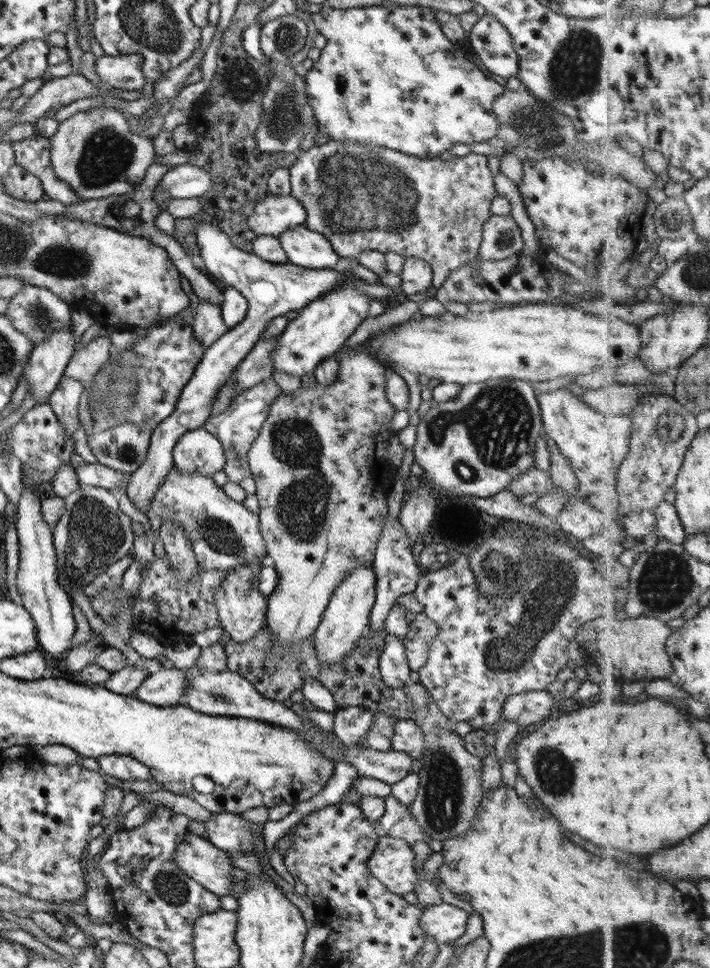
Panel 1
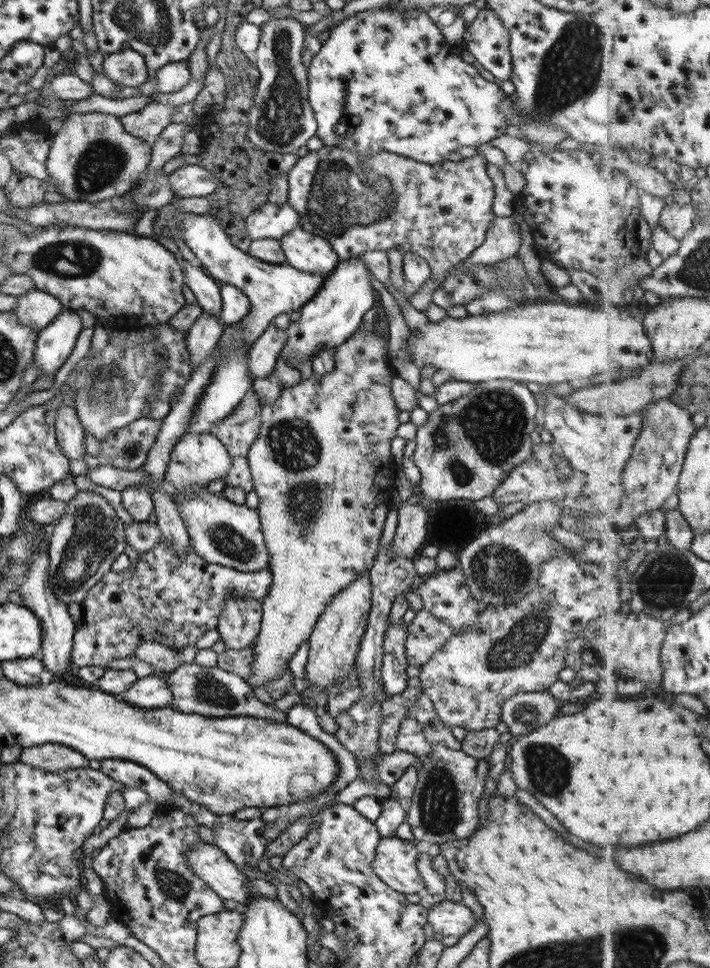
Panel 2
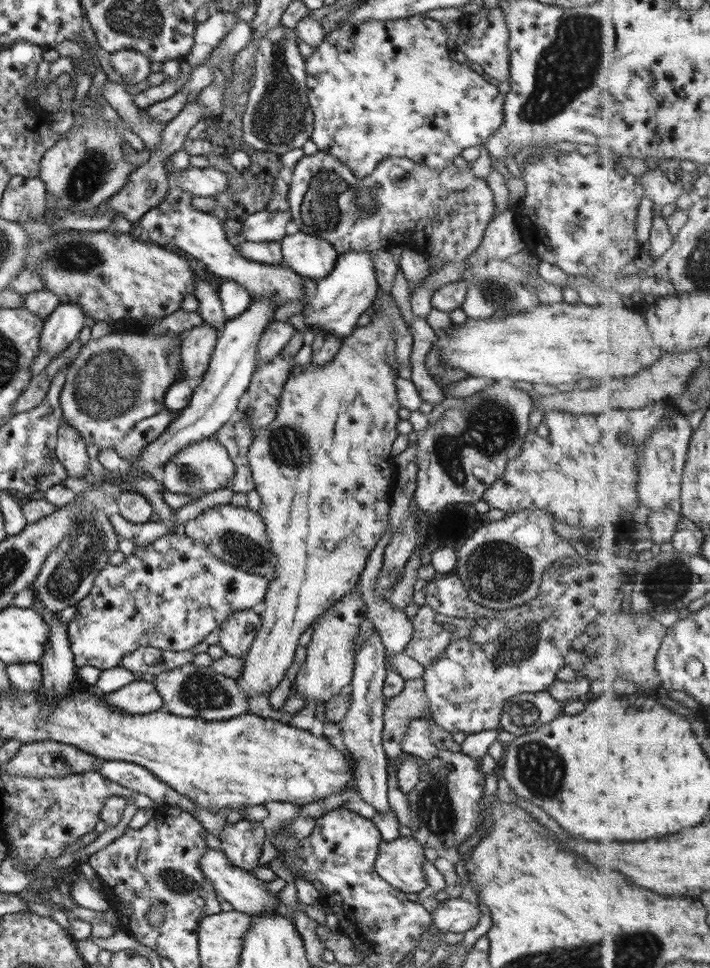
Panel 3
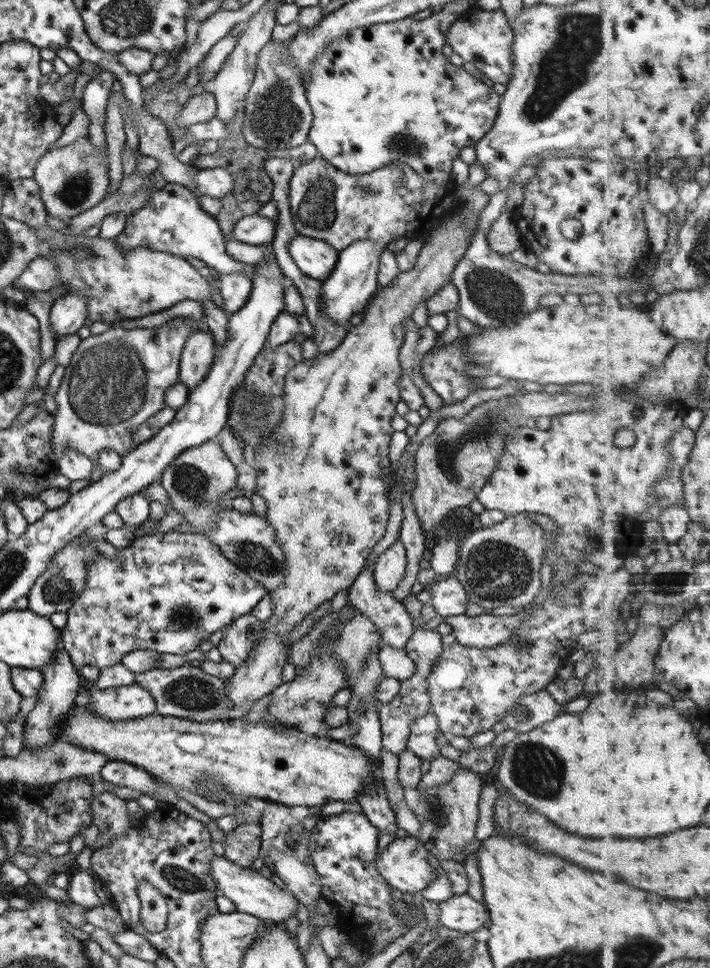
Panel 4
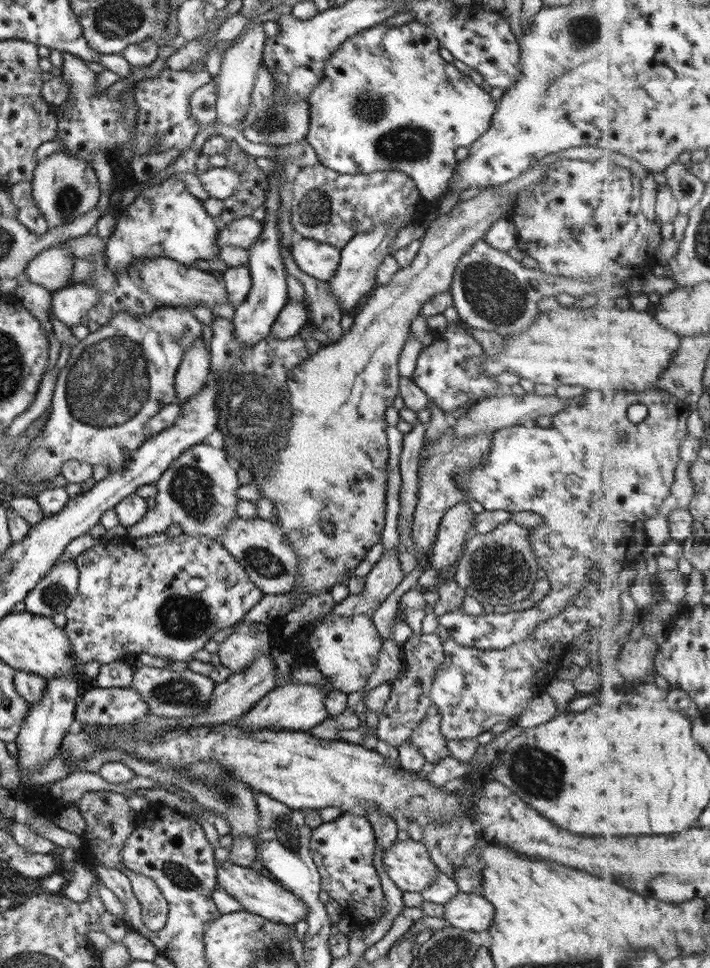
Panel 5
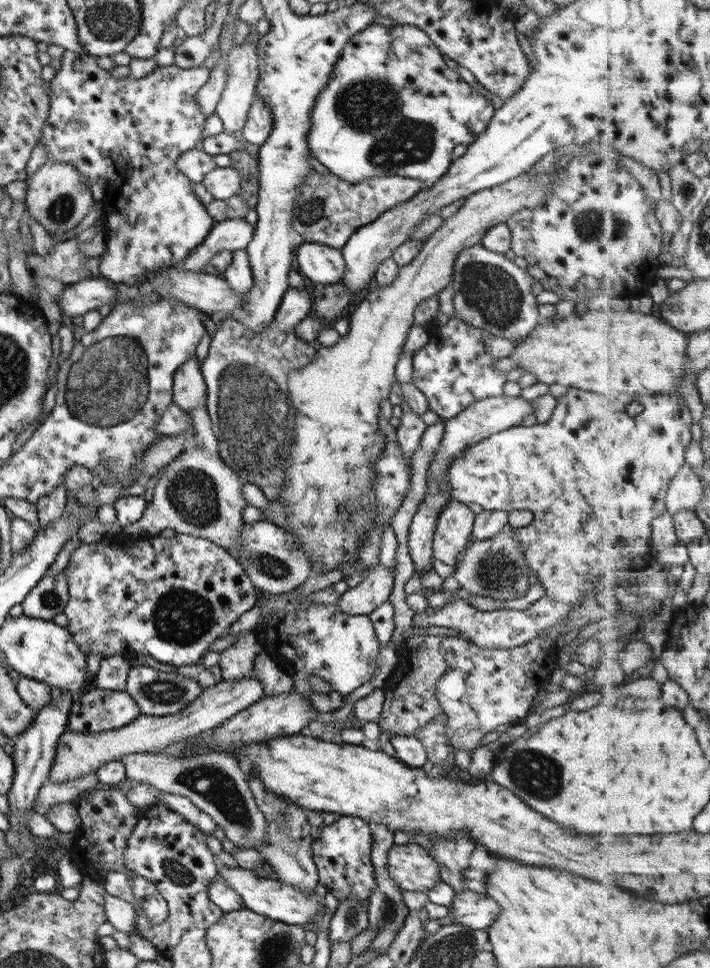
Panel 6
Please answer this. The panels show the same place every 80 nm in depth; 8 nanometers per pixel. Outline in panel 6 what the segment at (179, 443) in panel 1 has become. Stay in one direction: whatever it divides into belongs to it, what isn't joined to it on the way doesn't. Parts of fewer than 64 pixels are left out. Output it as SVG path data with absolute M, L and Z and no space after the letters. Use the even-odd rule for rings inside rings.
M199 448L181 452L153 485L151 502L146 503L142 517L122 527L121 533L157 535L169 528L179 534L206 538L235 556L240 550L240 530L244 525L241 511L246 502L241 493L242 483L219 459L218 453L204 452Z

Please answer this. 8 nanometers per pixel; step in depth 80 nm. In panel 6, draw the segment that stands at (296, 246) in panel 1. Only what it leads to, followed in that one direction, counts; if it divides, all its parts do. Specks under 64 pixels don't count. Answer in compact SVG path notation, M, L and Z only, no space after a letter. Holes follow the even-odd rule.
M302 242L294 249L294 267L308 283L335 284L344 271L340 249Z

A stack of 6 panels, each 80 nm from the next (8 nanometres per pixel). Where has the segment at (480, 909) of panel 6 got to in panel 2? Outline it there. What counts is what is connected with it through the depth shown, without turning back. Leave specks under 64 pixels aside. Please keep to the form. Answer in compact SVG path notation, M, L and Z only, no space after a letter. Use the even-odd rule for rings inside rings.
M444 899L427 910L427 931L440 938L461 937L473 925L473 914L462 903Z

